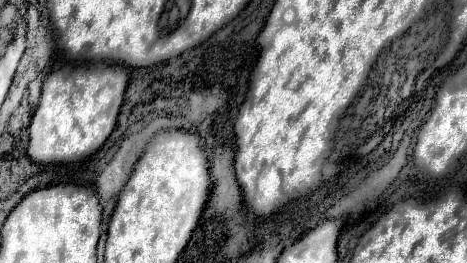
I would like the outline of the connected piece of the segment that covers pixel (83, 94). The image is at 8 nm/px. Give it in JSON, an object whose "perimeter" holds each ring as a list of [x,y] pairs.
{"perimeter":[[[118,63],[52,71],[42,85],[40,103],[28,129],[28,155],[38,163],[74,163],[96,153],[116,127],[126,85],[128,69]]]}

